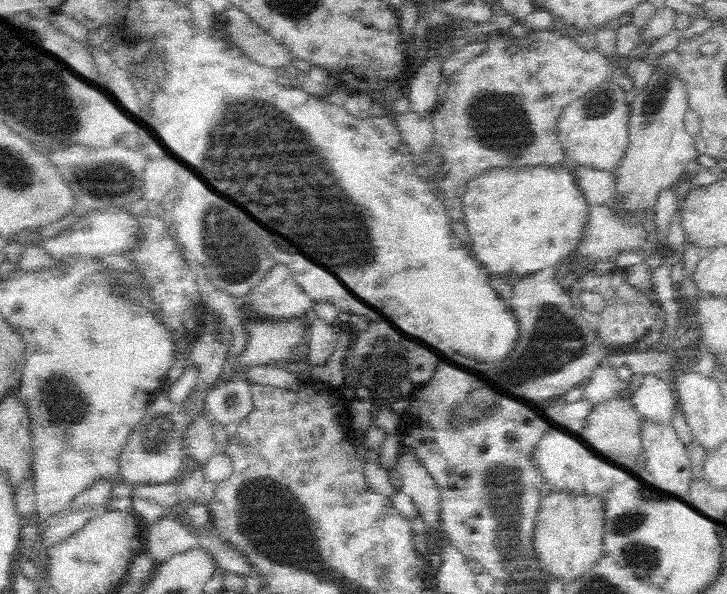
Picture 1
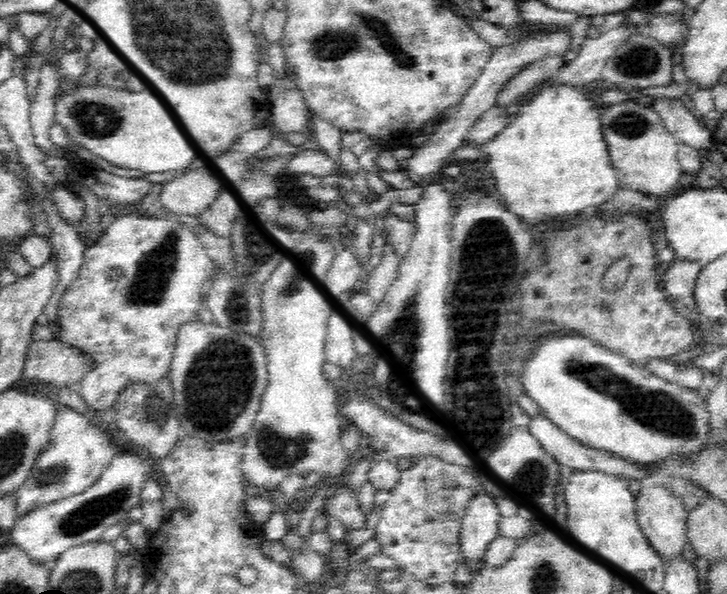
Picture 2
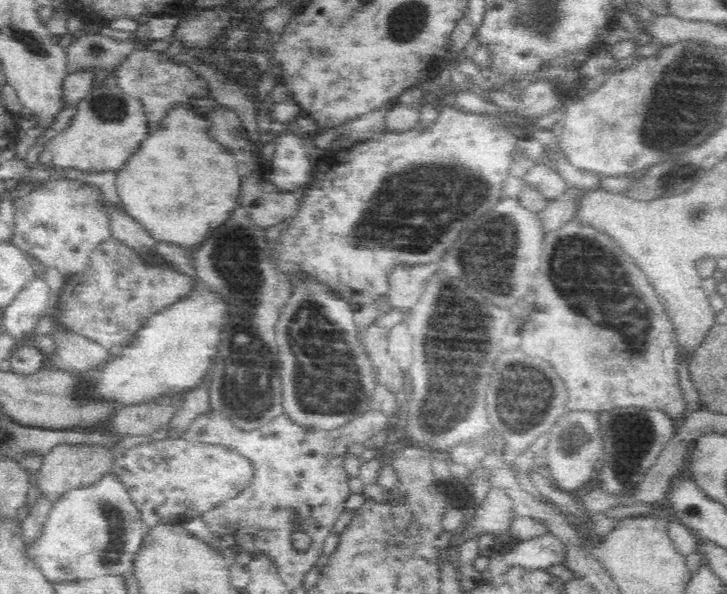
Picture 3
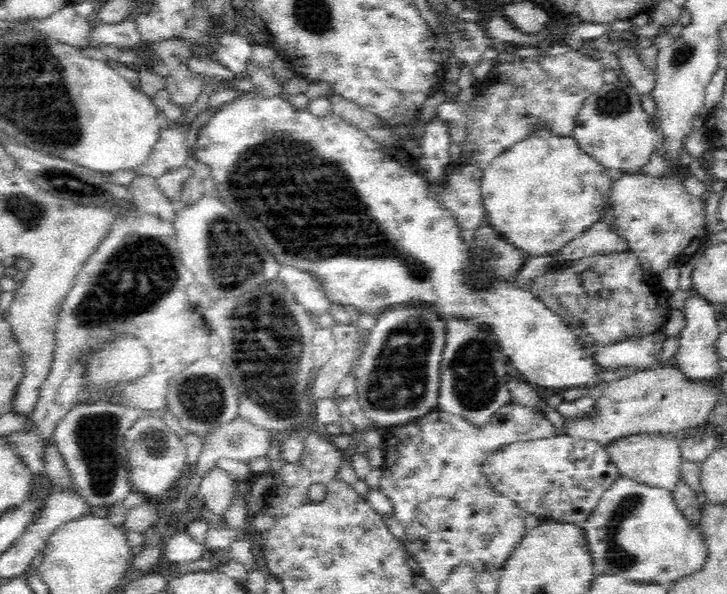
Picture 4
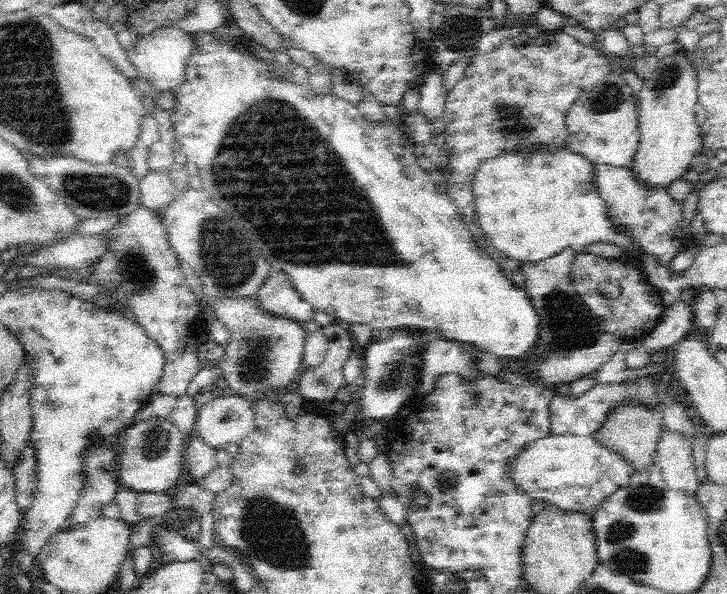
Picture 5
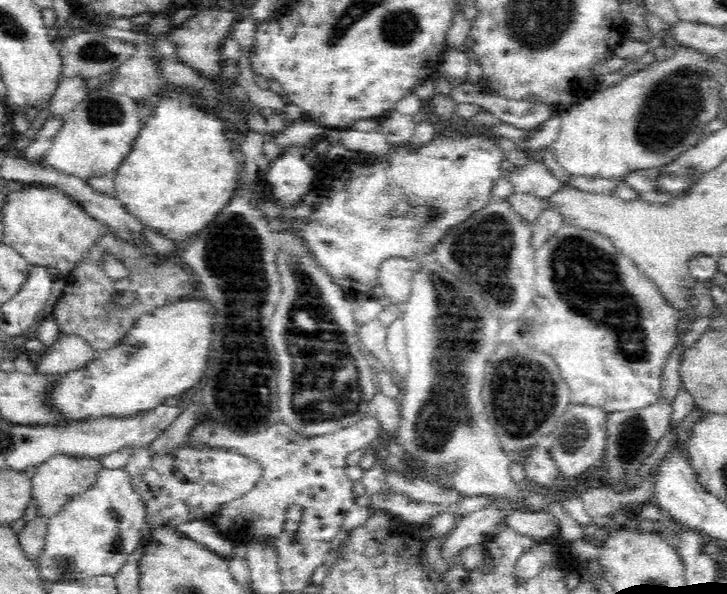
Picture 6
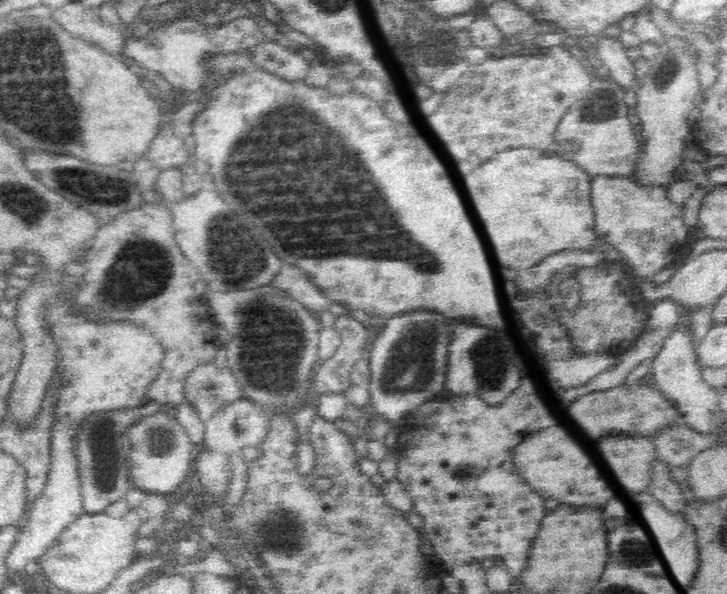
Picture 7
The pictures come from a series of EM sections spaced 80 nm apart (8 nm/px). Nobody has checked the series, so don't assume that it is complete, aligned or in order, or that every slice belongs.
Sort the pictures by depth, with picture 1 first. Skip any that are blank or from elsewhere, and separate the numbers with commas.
1, 5, 7, 4, 3, 6, 2

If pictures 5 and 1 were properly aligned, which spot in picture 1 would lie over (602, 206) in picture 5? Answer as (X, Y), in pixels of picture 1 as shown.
(595, 216)

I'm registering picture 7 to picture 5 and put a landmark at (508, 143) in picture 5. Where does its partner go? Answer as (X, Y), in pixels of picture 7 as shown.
(491, 154)

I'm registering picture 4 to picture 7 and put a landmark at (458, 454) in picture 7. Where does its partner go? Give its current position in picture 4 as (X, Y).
(442, 464)

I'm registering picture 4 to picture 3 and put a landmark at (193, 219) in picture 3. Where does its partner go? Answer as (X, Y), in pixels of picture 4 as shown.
(533, 219)

